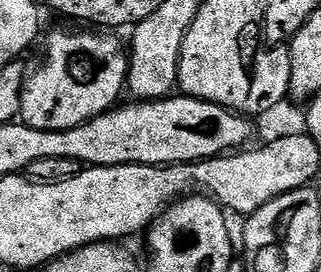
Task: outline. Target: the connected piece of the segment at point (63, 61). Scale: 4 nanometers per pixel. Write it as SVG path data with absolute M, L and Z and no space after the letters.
M80 29L84 31L56 31L48 39L48 52L44 55L44 64L37 69L36 72L27 76L24 84L24 96L20 99L20 119L27 127L34 129L42 129L43 131L65 131L66 129L74 129L78 125L82 125L86 121L90 121L94 117L101 115L103 111L111 111L113 107L121 102L120 94L123 96L126 91L128 81L128 64L130 62L129 52L126 50L126 43L119 39L119 34L105 33L100 29Z

